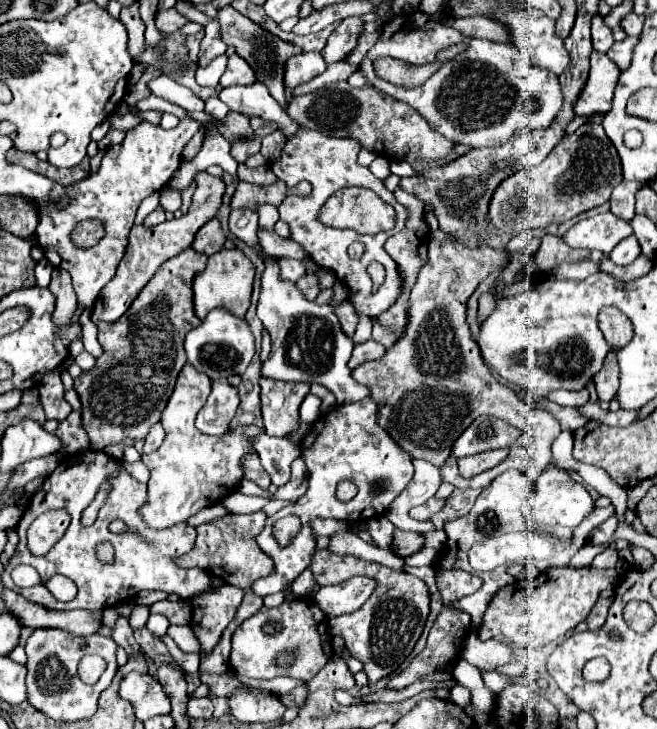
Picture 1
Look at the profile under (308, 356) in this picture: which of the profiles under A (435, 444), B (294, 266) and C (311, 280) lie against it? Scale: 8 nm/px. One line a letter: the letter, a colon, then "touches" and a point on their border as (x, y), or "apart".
A: touches (360, 383)
B: touches (281, 277)
C: touches (302, 293)

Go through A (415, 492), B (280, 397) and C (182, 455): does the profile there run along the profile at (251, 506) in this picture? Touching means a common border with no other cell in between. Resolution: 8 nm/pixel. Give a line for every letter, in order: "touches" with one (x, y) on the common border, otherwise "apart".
A: apart
B: apart
C: touches (229, 494)

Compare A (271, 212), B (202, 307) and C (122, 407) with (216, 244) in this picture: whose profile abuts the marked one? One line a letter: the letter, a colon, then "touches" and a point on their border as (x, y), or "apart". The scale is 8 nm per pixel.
A: apart
B: touches (215, 251)
C: touches (199, 252)

